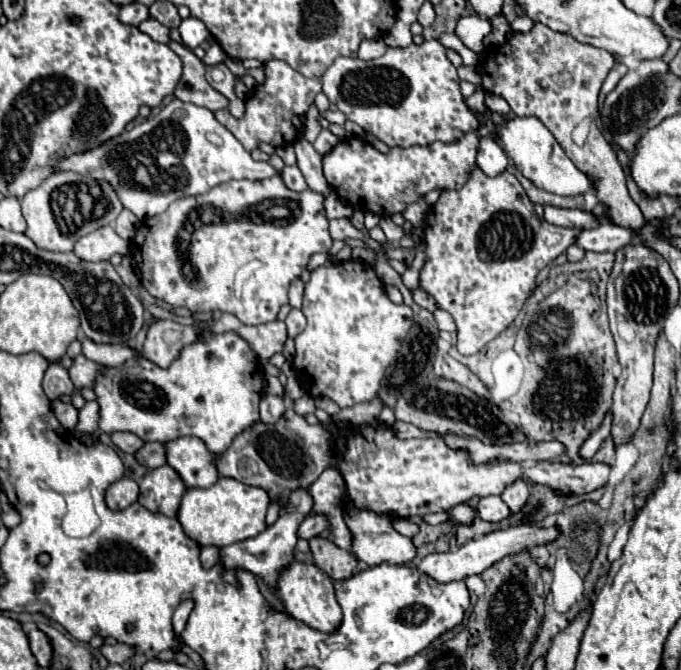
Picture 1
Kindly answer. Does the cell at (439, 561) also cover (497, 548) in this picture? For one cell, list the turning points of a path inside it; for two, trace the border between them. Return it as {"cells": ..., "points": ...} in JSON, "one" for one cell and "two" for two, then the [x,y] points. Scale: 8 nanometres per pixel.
{"cells":"one","points":[[495,546]]}

